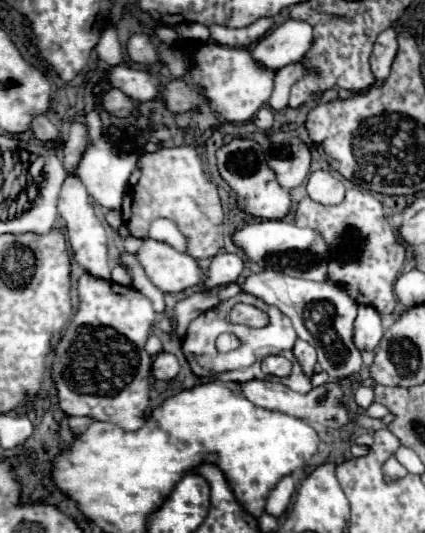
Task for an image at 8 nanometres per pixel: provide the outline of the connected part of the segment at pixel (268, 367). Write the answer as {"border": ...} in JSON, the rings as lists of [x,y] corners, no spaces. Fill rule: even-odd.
{"border":[[[279,354],[267,356],[267,358],[263,358],[263,362],[261,362],[261,370],[263,370],[263,374],[267,374],[267,376],[285,378],[285,376],[291,374],[291,362],[289,362],[285,356],[279,356]]]}

